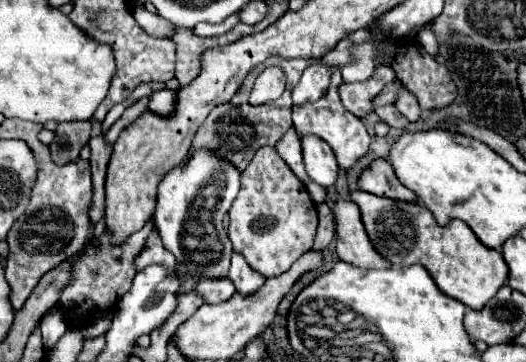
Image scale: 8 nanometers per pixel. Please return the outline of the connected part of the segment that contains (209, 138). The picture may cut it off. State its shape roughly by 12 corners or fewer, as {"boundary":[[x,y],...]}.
{"boundary":[[267,64],[209,112],[193,148],[207,146],[237,166],[275,146],[291,126],[291,102],[251,106]]}

